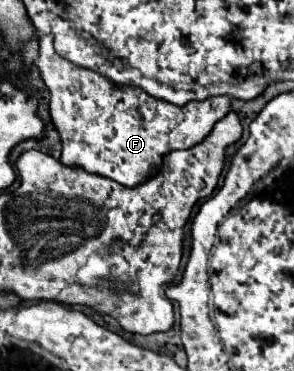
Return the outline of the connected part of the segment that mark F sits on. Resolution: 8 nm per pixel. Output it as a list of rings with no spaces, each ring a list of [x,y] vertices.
[[[44,34],[40,38],[38,68],[40,68],[40,76],[44,84],[50,90],[50,114],[62,138],[62,162],[66,166],[84,168],[84,172],[110,178],[126,188],[136,188],[142,184],[142,180],[152,178],[156,170],[160,170],[162,158],[168,152],[186,150],[186,148],[200,144],[212,132],[214,124],[232,110],[230,96],[214,96],[214,98],[206,98],[200,102],[190,102],[186,106],[174,106],[166,100],[152,98],[140,88],[120,86],[94,70],[80,68],[68,62],[66,58],[58,56],[52,46],[50,34]]]

